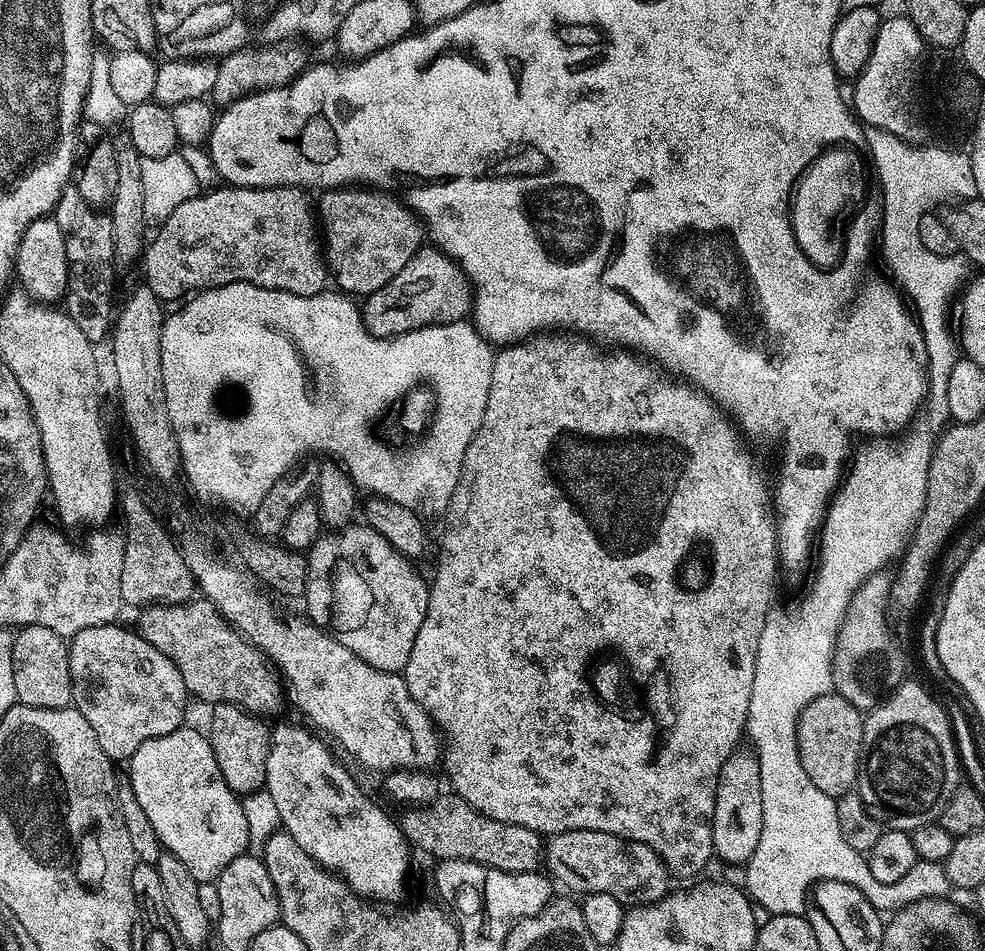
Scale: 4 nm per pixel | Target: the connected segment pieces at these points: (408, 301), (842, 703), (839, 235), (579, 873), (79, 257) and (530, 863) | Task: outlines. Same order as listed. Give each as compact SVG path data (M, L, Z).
M422 246L386 286L374 290L363 301L362 319L368 333L383 340L431 324L468 320L472 311L472 290L468 276L451 256L435 246Z
M835 691L815 696L800 712L796 723L796 745L802 770L806 770L806 778L810 778L822 794L835 798L857 787L864 747L864 721L861 709Z
M828 136L828 140L820 140L820 148L800 164L800 172L792 176L792 184L788 184L788 196L784 196L784 220L788 220L788 232L792 232L792 244L796 244L796 252L804 256L804 264L812 268L812 272L820 272L820 276L832 276L832 272L840 272L850 255L851 231L853 218L868 204L882 204L880 180L876 177L876 167L872 164L872 155L866 146L866 138L852 140L852 136Z
M576 830L559 832L551 837L544 850L549 873L568 888L588 895L613 894L625 906L652 904L670 891L670 873L663 858L642 842L601 831Z
M69 186L65 188L60 196L60 201L56 203L54 213L54 219L58 222L64 235L66 258L68 259L68 291L64 293L62 304L69 318L74 322L74 326L78 326L78 330L82 330L82 334L86 334L86 338L93 346L99 345L99 340L107 341L114 327L112 299L116 296L116 271L118 271L116 255L114 254L112 218L111 215L104 213L103 216L100 212L103 211L88 204L86 198L82 198L82 194L78 194L78 190L74 186Z
M441 794L423 806L408 810L404 817L399 817L400 829L413 849L421 848L426 855L433 856L433 861L473 860L503 872L535 872L541 867L541 833L484 816L461 796Z

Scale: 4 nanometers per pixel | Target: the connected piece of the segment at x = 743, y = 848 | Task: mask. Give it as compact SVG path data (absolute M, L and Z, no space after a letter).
M737 750L722 766L720 771L720 784L716 787L716 801L714 802L714 818L712 819L712 851L717 857L721 856L728 866L740 866L750 859L758 846L760 827L762 822L762 774L760 763L755 751Z

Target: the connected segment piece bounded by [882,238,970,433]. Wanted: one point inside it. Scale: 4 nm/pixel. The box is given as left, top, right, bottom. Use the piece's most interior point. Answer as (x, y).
(929, 280)

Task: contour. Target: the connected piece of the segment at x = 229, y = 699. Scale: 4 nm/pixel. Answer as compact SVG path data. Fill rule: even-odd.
M193 598L184 604L149 604L141 607L140 637L150 646L162 650L174 666L178 666L178 674L182 674L182 682L186 682L189 693L200 700L205 700L208 706L214 704L237 704L245 712L253 716L269 718L280 707L286 704L286 688L278 675L277 669L266 659L259 648L255 648L250 641L245 640L228 620L215 608L210 601L203 598Z

